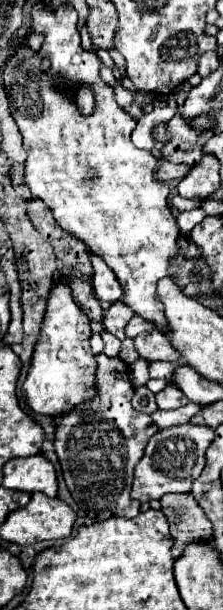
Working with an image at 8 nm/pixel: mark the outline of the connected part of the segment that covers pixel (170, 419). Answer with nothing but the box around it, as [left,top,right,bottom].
[151,403,201,429]

